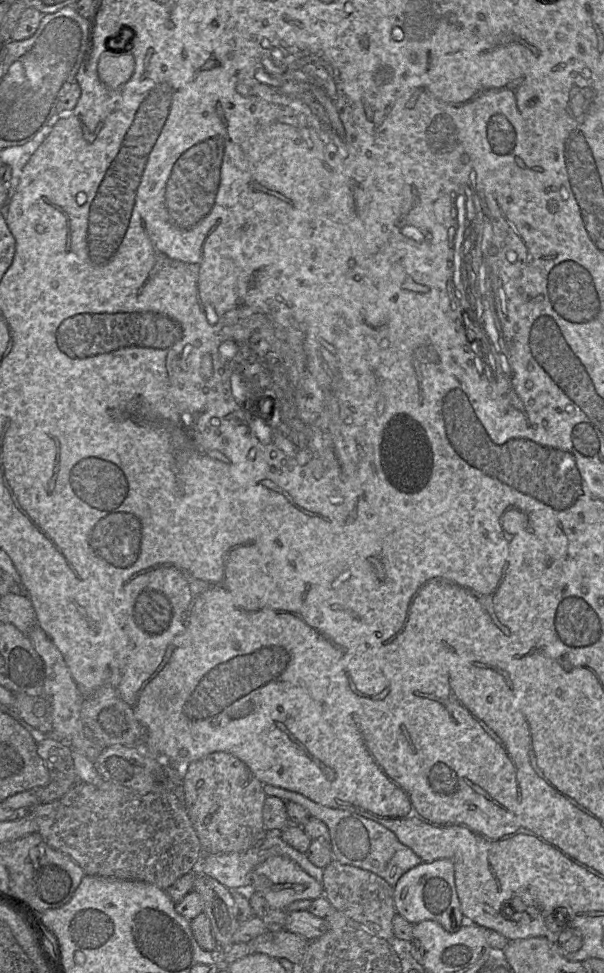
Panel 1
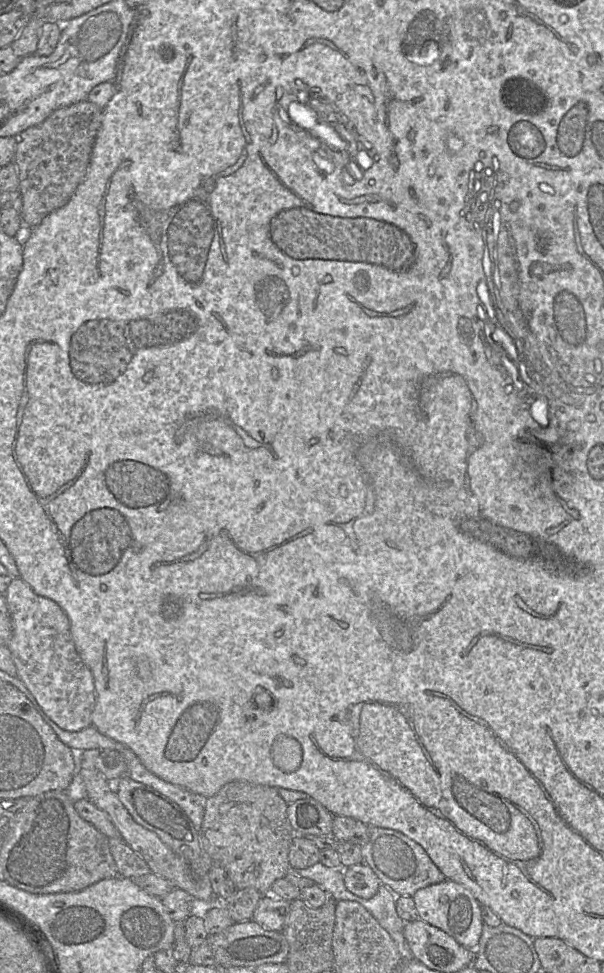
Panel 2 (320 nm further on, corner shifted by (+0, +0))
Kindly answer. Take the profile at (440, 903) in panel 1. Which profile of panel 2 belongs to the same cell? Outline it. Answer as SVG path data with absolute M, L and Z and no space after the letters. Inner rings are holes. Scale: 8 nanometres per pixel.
M446 879L441 883L417 890L413 895L413 900L419 919L444 931L461 946L471 951L474 956L476 955L483 928L482 906L468 889Z

